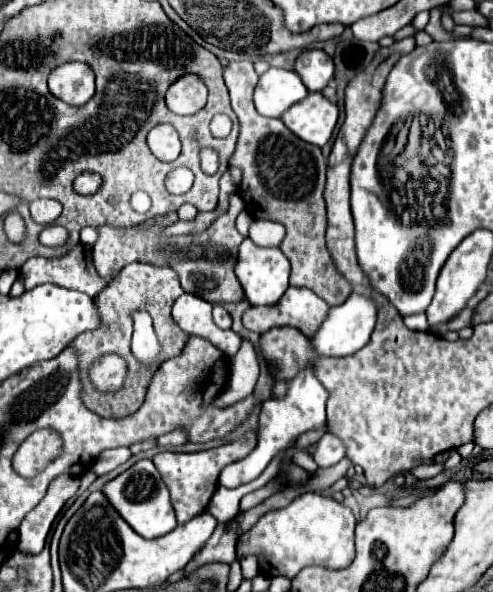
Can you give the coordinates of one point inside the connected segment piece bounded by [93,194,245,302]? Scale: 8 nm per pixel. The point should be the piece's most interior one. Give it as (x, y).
(212, 255)

